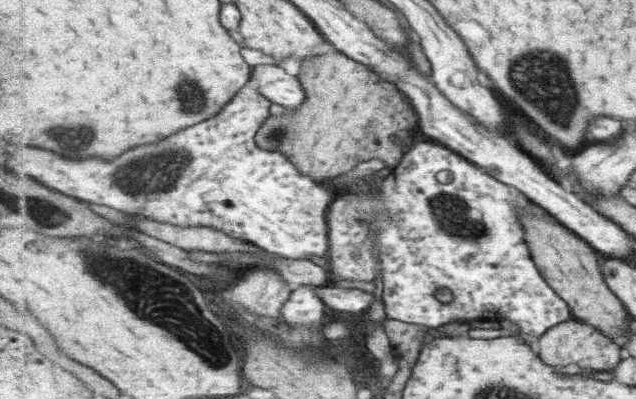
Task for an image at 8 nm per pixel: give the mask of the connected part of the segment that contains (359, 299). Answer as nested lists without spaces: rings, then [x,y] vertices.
[[[334,284],[313,286],[313,288],[330,308],[339,312],[360,313],[360,311],[368,309],[376,299],[374,293],[361,289],[348,290]]]

